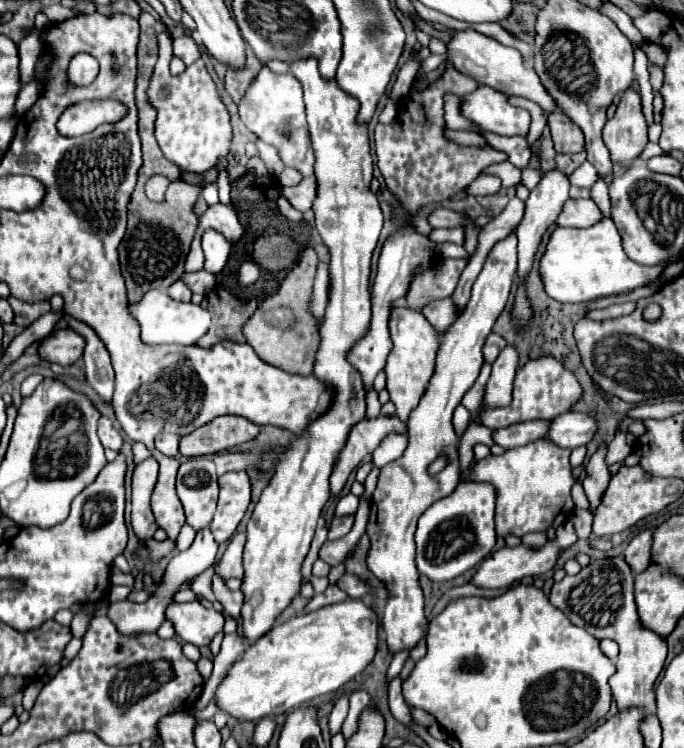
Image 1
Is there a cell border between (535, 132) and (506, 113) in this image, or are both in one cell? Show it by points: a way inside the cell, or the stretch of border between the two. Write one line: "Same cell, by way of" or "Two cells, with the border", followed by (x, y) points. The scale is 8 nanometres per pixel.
Two cells, with the border (510, 96), (509, 101), (511, 102), (511, 105), (526, 109), (530, 113), (530, 129), (529, 134), (526, 137)

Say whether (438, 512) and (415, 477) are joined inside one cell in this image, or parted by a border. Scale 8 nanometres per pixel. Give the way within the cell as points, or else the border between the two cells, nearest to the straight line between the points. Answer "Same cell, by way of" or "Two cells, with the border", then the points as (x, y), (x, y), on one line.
Two cells, with the border (422, 578), (415, 561), (416, 543), (414, 534), (419, 517), (433, 503), (451, 495), (458, 485), (459, 479), (463, 477)

